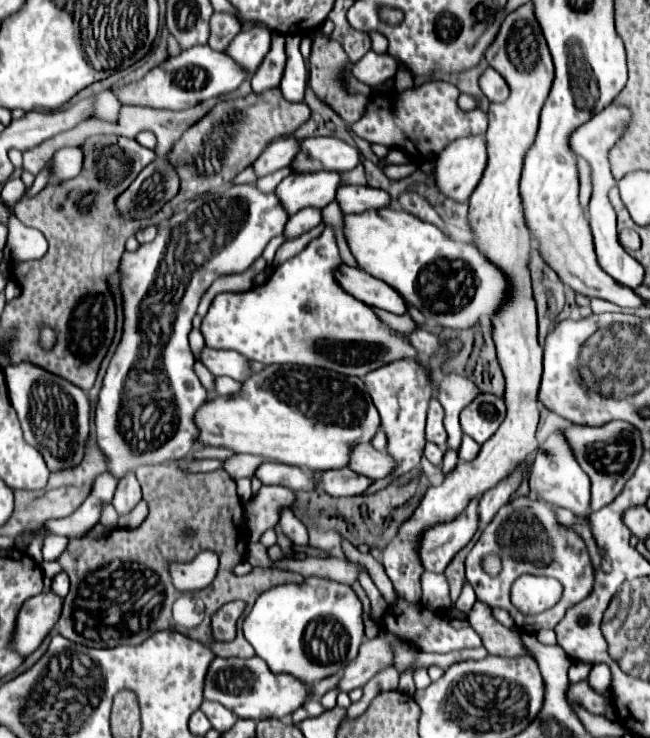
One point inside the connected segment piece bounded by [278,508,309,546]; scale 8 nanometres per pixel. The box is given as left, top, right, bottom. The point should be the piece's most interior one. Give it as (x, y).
(291, 526)

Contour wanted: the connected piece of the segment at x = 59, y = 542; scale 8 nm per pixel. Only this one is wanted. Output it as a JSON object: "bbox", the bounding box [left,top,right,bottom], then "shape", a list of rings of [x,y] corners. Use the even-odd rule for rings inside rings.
{"bbox":[42,536,68,562],"shape":[[[48,536],[44,540],[44,546],[42,546],[42,556],[44,556],[44,562],[50,562],[50,560],[58,560],[58,556],[68,548],[68,538],[62,538],[62,536]]]}

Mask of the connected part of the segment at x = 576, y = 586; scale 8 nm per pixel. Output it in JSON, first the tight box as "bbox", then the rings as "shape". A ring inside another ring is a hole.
{"bbox":[466,492,594,634],"shape":[[[530,492],[528,496],[516,496],[506,506],[502,506],[500,512],[494,516],[494,520],[484,528],[480,540],[476,542],[476,546],[470,550],[470,554],[466,558],[466,580],[472,584],[478,600],[492,608],[494,606],[506,608],[510,612],[510,616],[514,618],[516,628],[522,632],[528,632],[528,634],[536,634],[542,628],[554,628],[564,618],[564,612],[570,606],[584,600],[594,586],[594,566],[592,566],[592,560],[590,560],[588,548],[586,548],[586,542],[582,540],[582,536],[576,530],[562,526],[550,504],[544,506],[544,510],[540,510],[540,514],[534,514],[532,502],[542,502],[542,500],[538,500],[534,496],[534,492]],[[488,554],[498,556],[502,562],[502,570],[498,576],[490,576],[482,568],[482,560]],[[522,574],[552,576],[558,582],[562,582],[564,592],[562,592],[560,602],[540,614],[518,612],[514,608],[514,604],[510,602],[510,588],[512,588],[514,580]]]}

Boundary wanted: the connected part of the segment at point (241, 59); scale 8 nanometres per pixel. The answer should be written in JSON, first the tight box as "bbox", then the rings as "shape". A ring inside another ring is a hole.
{"bbox":[226,26,272,74],"shape":[[[262,26],[244,28],[226,48],[226,54],[232,56],[238,64],[242,64],[242,68],[254,74],[262,64],[264,56],[268,54],[270,42],[272,42],[272,32],[268,28]]]}

